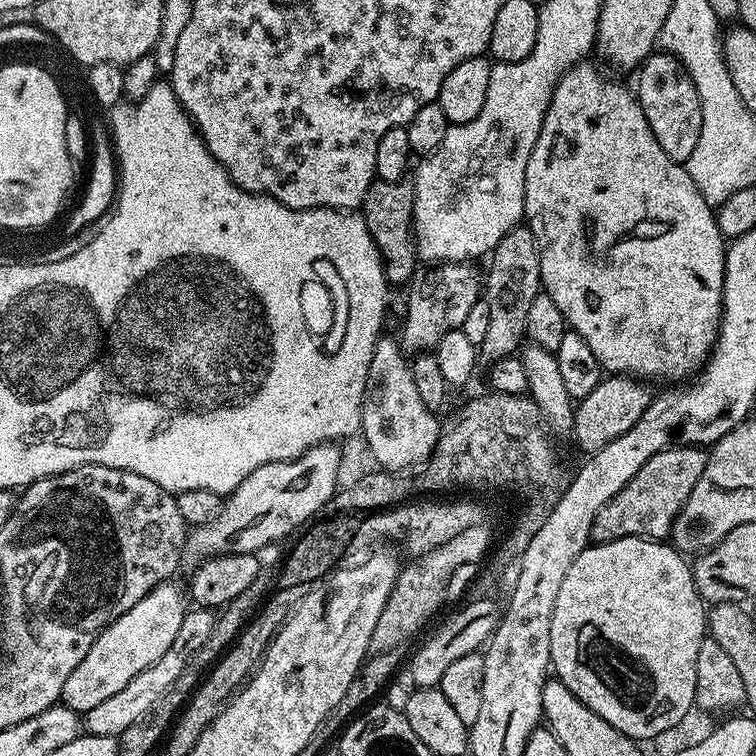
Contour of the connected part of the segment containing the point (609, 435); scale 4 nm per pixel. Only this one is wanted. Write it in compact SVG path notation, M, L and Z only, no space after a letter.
M612 374L601 379L600 384L575 405L572 426L584 454L602 450L602 446L614 442L614 438L622 438L622 434L626 434L626 430L630 430L630 426L634 426L642 414L646 414L654 399L654 392L648 388L651 387L637 377Z

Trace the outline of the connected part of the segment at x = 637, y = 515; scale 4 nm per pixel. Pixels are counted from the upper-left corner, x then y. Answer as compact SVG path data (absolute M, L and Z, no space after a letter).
M670 446L650 458L602 510L598 510L598 518L594 518L592 540L605 544L627 536L643 536L663 541L671 537L672 523L678 518L686 498L690 498L690 490L698 486L698 478L702 478L702 470L706 470L708 452L700 446Z

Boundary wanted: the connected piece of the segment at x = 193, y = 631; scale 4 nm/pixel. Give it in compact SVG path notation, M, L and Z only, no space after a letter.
M193 607L185 611L182 626L178 626L178 635L175 636L174 642L170 642L166 654L162 654L162 658L158 658L154 666L146 666L142 674L134 674L134 678L130 678L130 682L126 682L126 686L122 686L118 694L106 698L100 705L94 706L94 710L83 713L83 731L90 736L120 737L124 730L129 729L138 718L142 718L166 694L170 686L173 686L178 674L185 670L187 664L194 658L194 654L205 645L206 638L210 637L210 632L214 629L216 618L217 613L206 608Z

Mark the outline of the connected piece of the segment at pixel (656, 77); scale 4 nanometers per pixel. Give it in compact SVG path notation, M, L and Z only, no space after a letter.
M660 50L640 65L638 75L642 114L646 114L646 122L650 122L654 138L658 138L658 146L662 146L672 160L687 162L690 154L694 154L694 146L698 146L698 134L702 134L702 106L690 74L680 67L676 57Z

